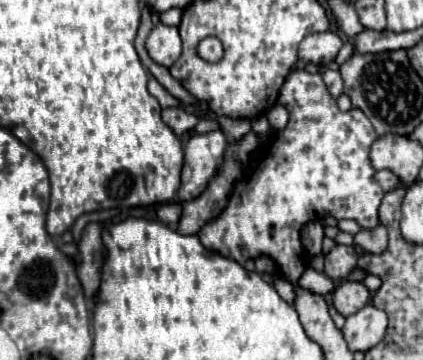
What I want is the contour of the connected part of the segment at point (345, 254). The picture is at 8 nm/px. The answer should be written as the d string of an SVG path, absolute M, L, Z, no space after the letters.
M336 244L336 246L326 254L324 274L328 274L328 276L334 278L334 280L342 280L342 278L346 278L346 276L354 270L356 260L358 260L358 254L354 252L354 248Z

